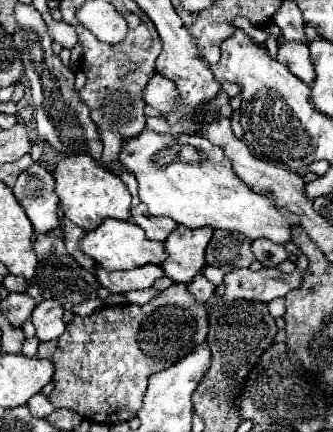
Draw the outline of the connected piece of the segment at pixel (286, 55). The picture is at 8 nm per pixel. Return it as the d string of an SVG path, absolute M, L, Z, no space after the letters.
M281 39L281 47L279 47L279 55L277 61L287 65L287 69L299 77L303 83L311 85L315 79L315 69L309 57L309 47L303 43L295 43L295 41L285 41Z

